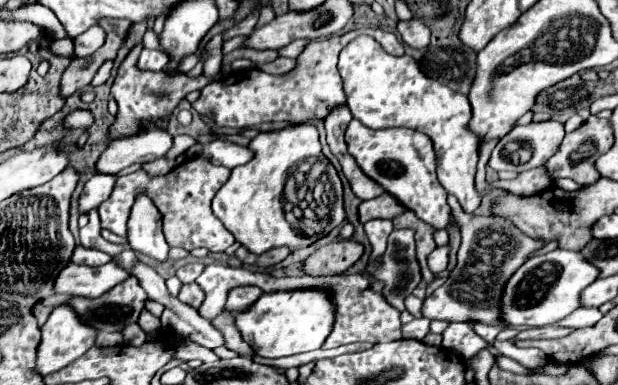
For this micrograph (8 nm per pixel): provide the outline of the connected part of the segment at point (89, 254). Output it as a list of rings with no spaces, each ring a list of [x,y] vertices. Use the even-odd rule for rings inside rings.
[[[78,245],[72,253],[72,261],[74,263],[80,263],[80,265],[90,265],[90,267],[96,267],[96,265],[104,265],[108,261],[112,261],[110,255],[102,253],[102,251],[96,251],[96,249],[86,249],[82,245]]]

